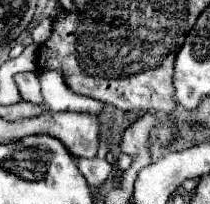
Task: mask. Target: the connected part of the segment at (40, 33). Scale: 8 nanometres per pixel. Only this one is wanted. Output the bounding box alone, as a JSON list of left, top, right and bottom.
[33,19,51,45]

